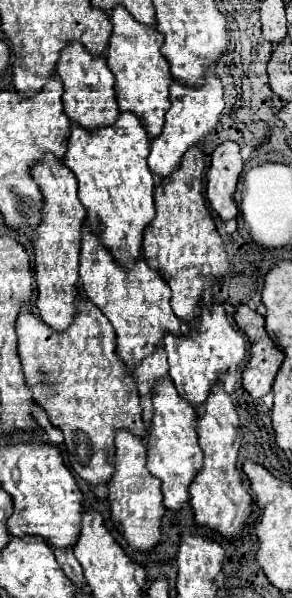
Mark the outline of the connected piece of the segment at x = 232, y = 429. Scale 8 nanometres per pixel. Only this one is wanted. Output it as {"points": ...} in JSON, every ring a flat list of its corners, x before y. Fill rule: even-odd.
{"points":[[214,383,212,391,208,393,208,399,200,407,200,417,196,421,196,433,200,439,200,447,204,451,204,463,190,485,190,505,194,509,198,525,216,529,228,539,238,537,240,527,246,523,250,515,250,503,252,503,252,497,246,491,242,475,236,467,240,449,240,443,236,443,238,427,240,421,230,395,222,389,222,383]]}

